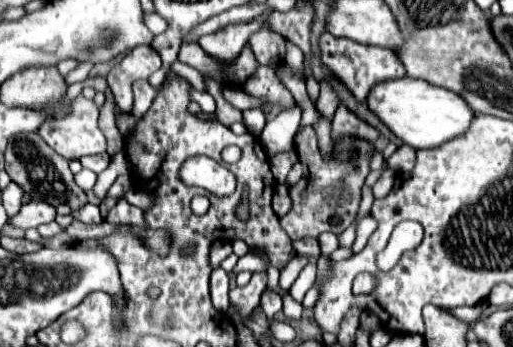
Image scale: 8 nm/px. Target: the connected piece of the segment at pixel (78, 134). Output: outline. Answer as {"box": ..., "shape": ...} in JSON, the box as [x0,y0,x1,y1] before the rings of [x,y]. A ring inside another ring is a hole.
{"box":[39,95,107,159],"shape":[[[83,95],[73,99],[71,111],[65,117],[59,119],[45,119],[39,127],[39,135],[65,159],[79,159],[83,155],[97,155],[103,153],[107,149],[107,141],[103,131],[97,125],[97,117],[99,117],[99,109],[93,103],[93,99],[87,99]]]}

